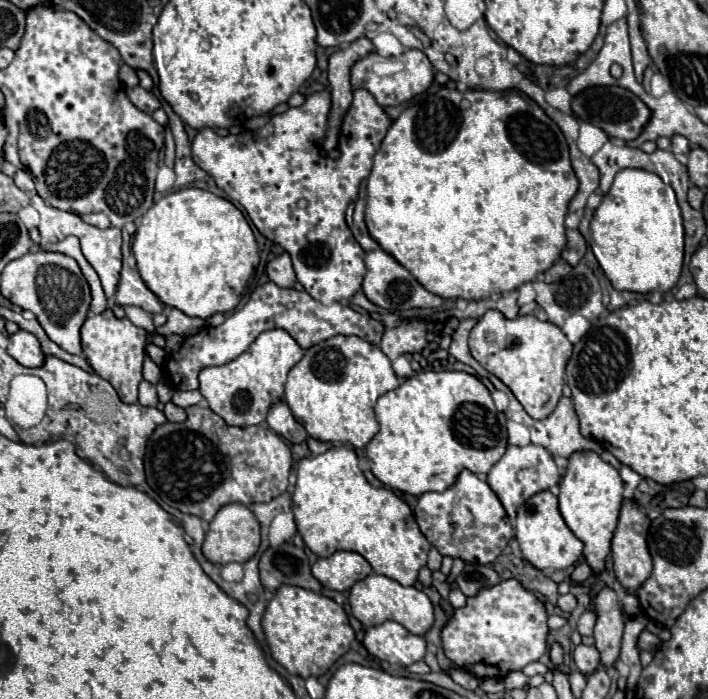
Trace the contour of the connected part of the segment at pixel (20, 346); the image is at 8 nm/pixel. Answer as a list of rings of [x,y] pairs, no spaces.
[[[18,329],[14,335],[10,335],[8,349],[6,349],[20,365],[24,367],[36,367],[44,363],[44,353],[40,349],[40,343],[36,337],[28,331]]]

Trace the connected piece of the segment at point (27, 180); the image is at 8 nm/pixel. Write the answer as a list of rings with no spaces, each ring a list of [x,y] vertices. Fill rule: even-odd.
[[[24,169],[16,171],[14,181],[16,181],[16,185],[18,185],[22,191],[26,191],[26,193],[34,191],[34,181],[32,181],[32,177],[30,177],[30,173],[28,173],[28,171],[24,171]]]

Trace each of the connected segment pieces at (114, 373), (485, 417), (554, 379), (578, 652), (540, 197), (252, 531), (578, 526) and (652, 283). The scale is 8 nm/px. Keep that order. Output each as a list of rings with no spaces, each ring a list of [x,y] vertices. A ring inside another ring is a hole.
[[[110,309],[94,315],[88,313],[86,321],[80,329],[82,349],[90,363],[90,367],[106,379],[118,393],[124,403],[138,401],[138,385],[142,381],[142,359],[144,359],[144,345],[146,345],[146,331],[132,325],[130,319],[118,319]]]
[[[424,371],[424,373],[416,373],[412,377],[408,377],[398,389],[394,391],[388,391],[384,393],[378,403],[376,403],[376,419],[380,423],[380,431],[376,433],[376,437],[366,445],[366,459],[370,461],[370,471],[390,489],[396,489],[396,491],[402,491],[402,493],[410,493],[410,495],[422,495],[422,493],[428,493],[428,491],[444,491],[448,489],[456,477],[460,475],[462,469],[470,469],[472,473],[484,477],[488,473],[488,469],[504,455],[506,451],[506,445],[508,445],[508,435],[506,435],[506,417],[504,413],[500,413],[496,407],[494,407],[494,401],[490,397],[490,391],[484,387],[484,383],[470,375],[470,373],[462,373],[462,371]]]
[[[486,311],[474,329],[470,331],[468,347],[472,357],[500,381],[504,381],[524,411],[534,419],[544,419],[556,401],[562,397],[564,369],[572,355],[572,343],[566,339],[560,327],[550,321],[540,321],[534,315],[518,315],[506,319],[500,311]]]
[[[576,645],[574,649],[574,661],[580,669],[580,673],[592,673],[600,667],[600,653],[596,647],[588,647],[588,645]]]
[[[440,87],[438,91],[426,91],[418,95],[414,105],[406,107],[400,117],[390,125],[378,153],[374,155],[374,167],[367,178],[366,225],[370,235],[378,245],[392,253],[430,293],[442,299],[484,299],[490,295],[500,295],[504,291],[514,291],[522,283],[534,281],[540,273],[552,267],[566,245],[564,217],[568,213],[568,203],[576,195],[576,175],[572,173],[568,145],[560,127],[530,99],[516,91],[476,91],[468,89],[460,93],[458,89]]]
[[[230,503],[230,505],[224,505],[210,521],[210,529],[206,533],[202,553],[208,561],[216,565],[226,565],[232,561],[236,563],[248,561],[250,557],[254,557],[258,547],[260,547],[260,523],[256,521],[254,513],[242,503]]]
[[[576,451],[568,457],[568,465],[560,479],[560,513],[572,533],[584,543],[584,557],[594,573],[604,569],[604,559],[610,553],[610,539],[618,525],[618,513],[622,507],[624,481],[616,467],[600,459],[594,451]]]
[[[622,169],[616,173],[610,191],[604,195],[602,203],[594,211],[590,221],[592,233],[592,251],[604,269],[608,281],[618,291],[634,293],[652,293],[652,291],[670,291],[682,271],[684,261],[684,227],[680,207],[676,203],[674,189],[666,185],[656,173],[644,169]]]

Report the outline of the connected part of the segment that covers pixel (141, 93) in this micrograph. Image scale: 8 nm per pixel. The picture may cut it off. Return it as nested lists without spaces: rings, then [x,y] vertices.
[[[130,87],[130,89],[128,89],[128,97],[130,97],[130,101],[132,101],[140,111],[144,111],[144,113],[154,113],[156,109],[162,107],[160,101],[158,101],[150,91],[146,91],[146,89],[142,89],[142,87]]]

